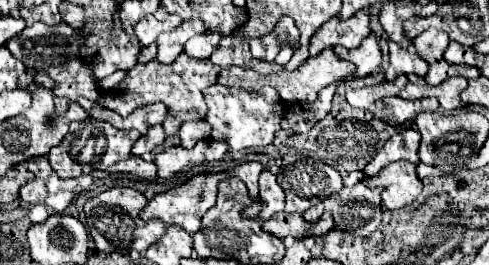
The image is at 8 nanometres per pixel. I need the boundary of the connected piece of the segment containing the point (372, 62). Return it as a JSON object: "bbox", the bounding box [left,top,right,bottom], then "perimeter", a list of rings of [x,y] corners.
{"bbox":[334,35,382,77],"perimeter":[[[374,35],[366,37],[362,41],[360,47],[356,49],[346,49],[346,47],[334,47],[334,51],[346,59],[346,61],[352,61],[358,69],[354,73],[354,77],[366,77],[370,73],[374,73],[378,67],[380,67],[380,61],[382,61],[382,51],[380,51],[380,45],[378,45],[378,39]]]}

